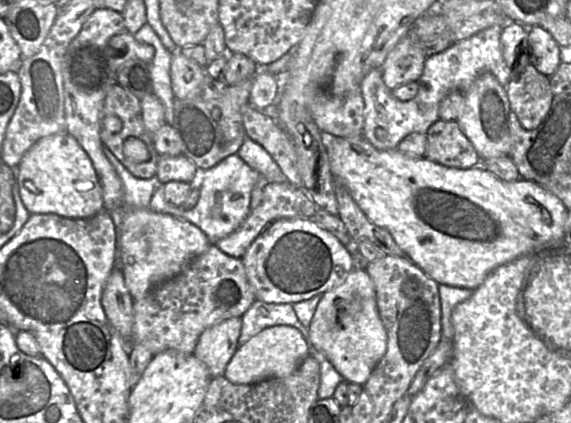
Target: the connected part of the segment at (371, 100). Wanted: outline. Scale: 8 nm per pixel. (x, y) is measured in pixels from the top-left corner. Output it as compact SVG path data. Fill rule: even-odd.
M492 26L473 36L455 42L446 50L428 56L424 70L418 80L419 90L416 96L408 101L400 101L392 95L383 79L381 69L372 69L361 81L360 89L364 100L364 128L362 135L378 150L391 150L408 134L417 132L426 134L438 120L439 105L452 91L467 91L472 83L483 73L493 74L498 82L506 87L511 79L511 70L503 58L500 36L503 27ZM377 128L385 129L387 136L378 139Z

